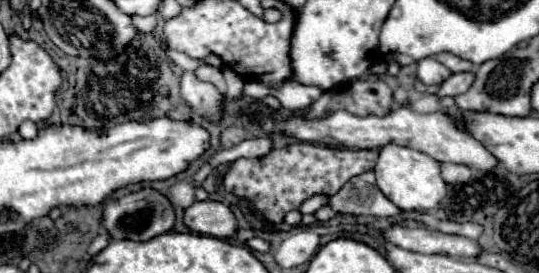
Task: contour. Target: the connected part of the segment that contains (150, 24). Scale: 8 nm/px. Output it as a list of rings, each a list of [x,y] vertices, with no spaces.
[[[134,16],[132,24],[140,30],[140,32],[152,32],[156,26],[156,16]]]

